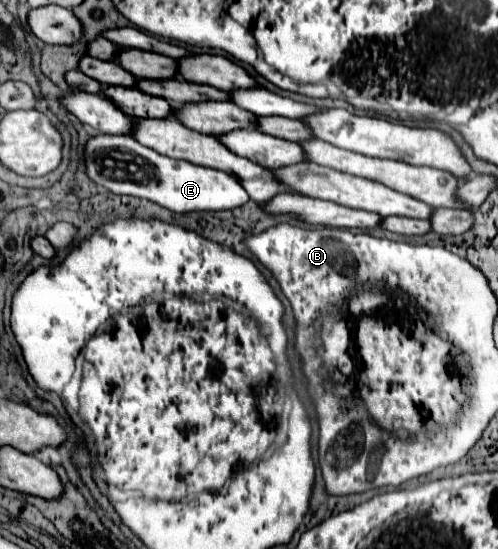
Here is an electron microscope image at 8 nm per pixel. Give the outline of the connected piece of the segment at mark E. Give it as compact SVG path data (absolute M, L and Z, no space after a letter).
M99 135L87 143L87 175L101 187L117 195L133 195L149 199L173 213L189 211L221 211L241 207L249 201L247 191L237 177L201 167L189 161L169 159L151 147L141 145L131 135Z

